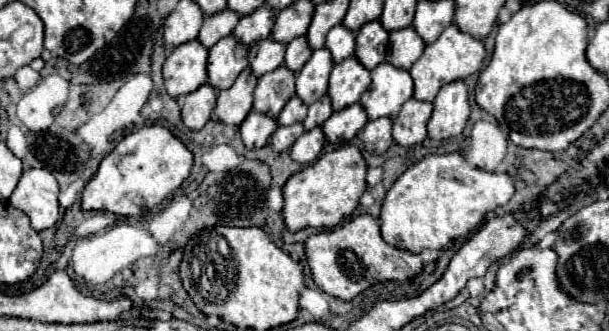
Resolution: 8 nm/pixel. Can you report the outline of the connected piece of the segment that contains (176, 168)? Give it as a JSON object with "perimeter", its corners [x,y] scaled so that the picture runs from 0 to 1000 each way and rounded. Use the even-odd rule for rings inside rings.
{"perimeter":[[[233,384],[207,408],[187,456],[164,486],[158,529],[138,565],[131,619],[138,637],[181,637],[200,656],[230,650],[263,619],[309,541],[315,486],[315,462],[273,384]]]}

